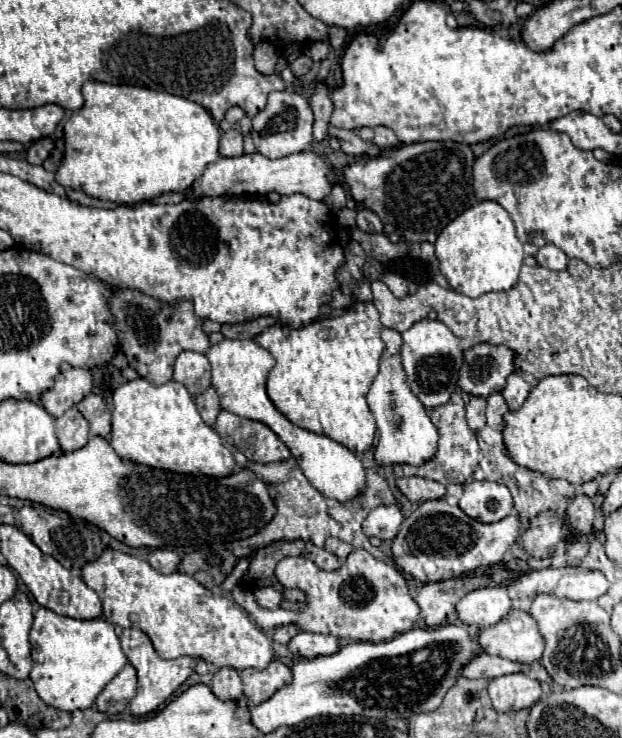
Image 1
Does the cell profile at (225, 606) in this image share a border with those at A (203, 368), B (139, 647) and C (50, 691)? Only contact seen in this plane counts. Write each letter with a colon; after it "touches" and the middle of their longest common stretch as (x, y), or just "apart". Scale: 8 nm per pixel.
A: apart
B: touches (153, 645)
C: touches (108, 620)

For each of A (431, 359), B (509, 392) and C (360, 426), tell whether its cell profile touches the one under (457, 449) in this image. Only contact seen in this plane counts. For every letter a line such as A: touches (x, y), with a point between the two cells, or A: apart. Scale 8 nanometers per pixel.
A: touches (441, 404)
B: apart
C: apart

